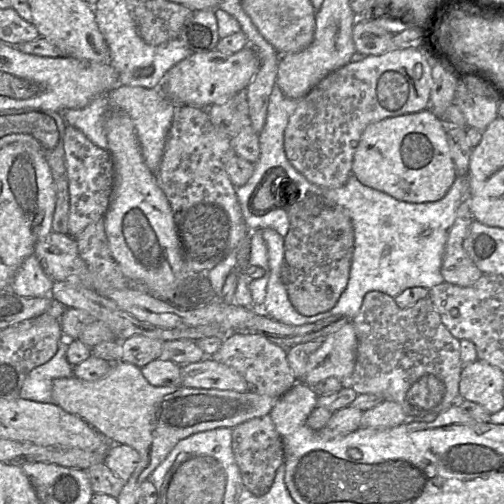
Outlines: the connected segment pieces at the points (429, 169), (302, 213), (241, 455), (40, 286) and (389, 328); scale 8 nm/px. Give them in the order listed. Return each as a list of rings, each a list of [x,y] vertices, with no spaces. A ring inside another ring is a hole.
[[[429,109],[368,125],[354,153],[352,175],[364,186],[399,201],[422,204],[441,200],[457,176],[446,125]]]
[[[295,194],[292,198],[285,200],[286,203],[284,204],[284,206],[288,206],[288,215],[290,224],[288,233],[284,238],[283,280],[289,301],[294,307],[294,309],[303,316],[314,316],[332,309],[337,304],[341,294],[347,287],[350,276],[352,256],[354,251],[354,228],[348,212],[343,207],[331,203],[318,195],[307,195],[305,199],[299,202],[296,200],[296,197],[297,195]]]
[[[270,414],[255,417],[232,428],[232,450],[239,468],[242,482],[255,496],[265,495],[271,488],[278,468],[284,464],[284,447],[280,434],[270,417]]]
[[[31,255],[22,262],[8,288],[23,297],[42,297],[50,294],[53,282]]]
[[[378,291],[368,292],[362,302],[359,313],[351,320],[357,336],[356,358],[353,373],[349,379],[349,384],[360,394],[378,394],[385,400],[398,403],[407,416],[422,416],[435,414],[436,417],[460,400],[459,383],[463,364],[460,358],[460,341],[456,339],[442,323],[439,313],[436,311],[433,302],[429,298],[424,298],[408,308],[400,308],[394,298]]]

